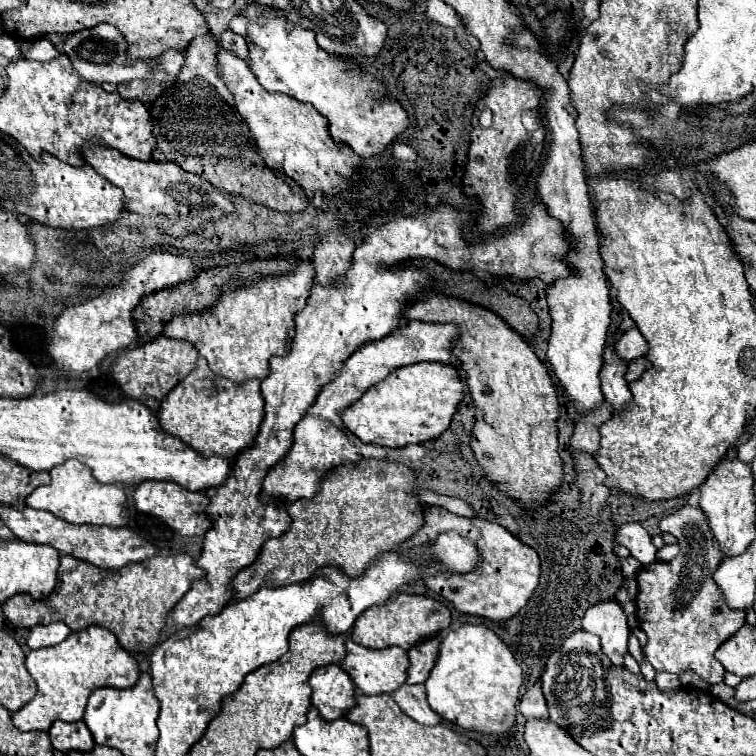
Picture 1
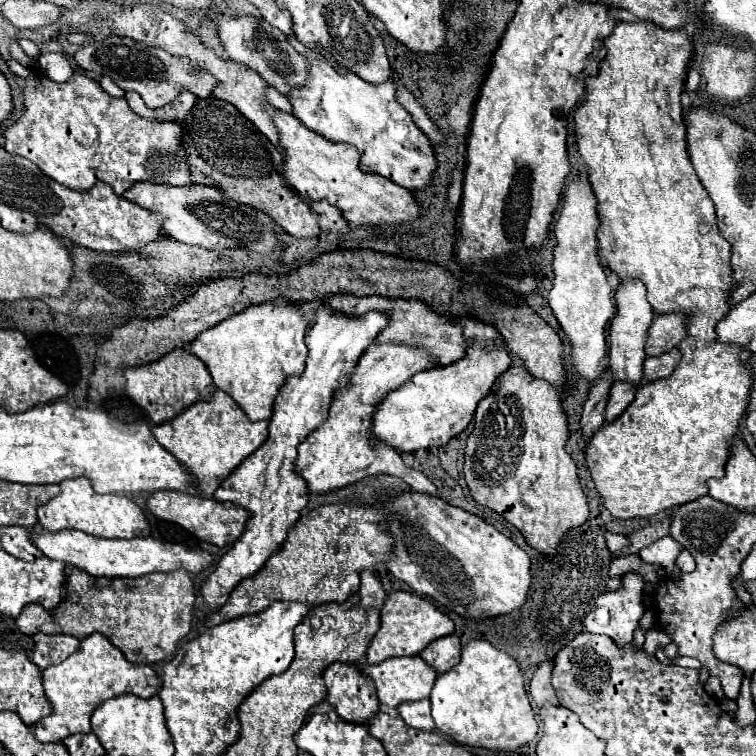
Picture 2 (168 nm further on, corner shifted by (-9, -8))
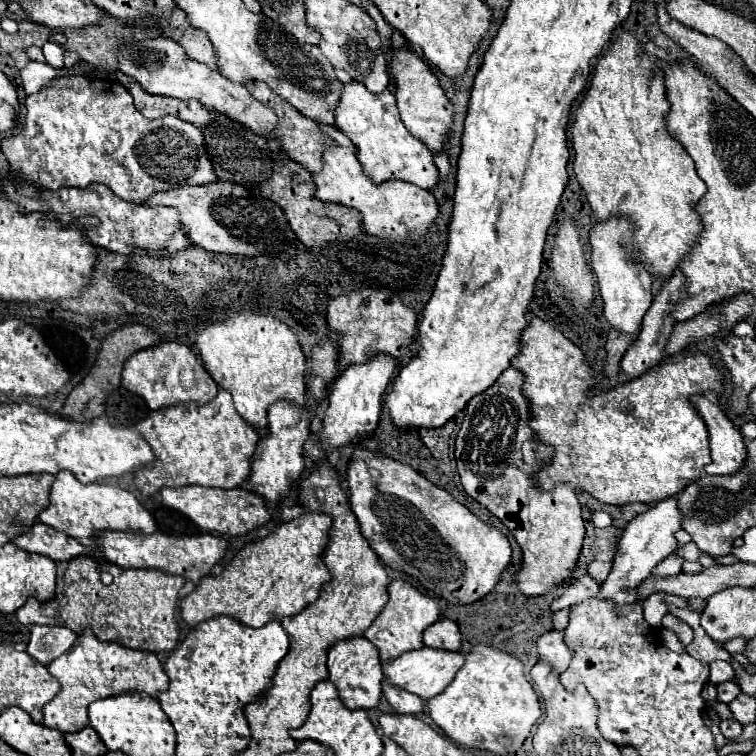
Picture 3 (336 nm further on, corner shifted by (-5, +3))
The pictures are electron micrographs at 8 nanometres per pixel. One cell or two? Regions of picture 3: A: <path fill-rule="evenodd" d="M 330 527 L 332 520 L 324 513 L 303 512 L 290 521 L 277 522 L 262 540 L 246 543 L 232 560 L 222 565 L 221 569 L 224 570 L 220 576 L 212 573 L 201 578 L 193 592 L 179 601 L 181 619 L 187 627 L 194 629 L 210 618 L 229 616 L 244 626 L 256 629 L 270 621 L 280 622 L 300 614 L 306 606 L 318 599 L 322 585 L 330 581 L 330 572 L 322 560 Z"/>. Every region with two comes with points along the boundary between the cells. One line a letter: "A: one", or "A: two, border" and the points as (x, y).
A: one

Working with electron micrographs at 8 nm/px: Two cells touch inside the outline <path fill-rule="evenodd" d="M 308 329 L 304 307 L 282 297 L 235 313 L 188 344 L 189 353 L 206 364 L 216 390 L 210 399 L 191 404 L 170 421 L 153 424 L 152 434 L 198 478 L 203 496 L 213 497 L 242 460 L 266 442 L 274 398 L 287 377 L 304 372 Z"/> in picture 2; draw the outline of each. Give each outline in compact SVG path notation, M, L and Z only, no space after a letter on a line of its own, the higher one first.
M282 297L235 313L202 331L187 348L206 364L216 388L235 399L252 421L269 420L274 398L287 377L301 376L304 372L308 329L304 307Z
M216 388L210 399L191 404L190 407L162 425L153 424L152 434L162 447L172 452L179 463L183 463L198 478L200 493L205 497L213 497L216 489L234 472L236 467L239 467L242 460L252 455L266 442L267 437L269 437L268 426L269 420L252 421L239 407L235 399L232 399L225 391Z

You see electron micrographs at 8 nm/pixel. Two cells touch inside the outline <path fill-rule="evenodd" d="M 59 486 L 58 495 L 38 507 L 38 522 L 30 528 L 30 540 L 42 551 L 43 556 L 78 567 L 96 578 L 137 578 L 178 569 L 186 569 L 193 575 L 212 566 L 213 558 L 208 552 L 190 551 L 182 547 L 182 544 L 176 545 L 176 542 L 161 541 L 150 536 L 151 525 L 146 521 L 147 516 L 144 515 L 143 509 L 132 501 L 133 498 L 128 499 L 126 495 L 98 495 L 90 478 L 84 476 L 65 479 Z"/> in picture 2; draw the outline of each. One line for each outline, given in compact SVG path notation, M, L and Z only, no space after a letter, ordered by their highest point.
M84 476L65 479L59 486L58 495L37 509L37 524L48 531L74 529L90 536L117 539L150 536L151 525L146 521L147 516L143 509L132 501L133 498L128 499L126 495L98 495L90 478Z
M35 524L30 528L30 540L36 544L39 551L42 551L43 556L78 567L96 578L137 578L178 569L186 569L193 575L211 567L213 562L213 558L208 552L190 551L190 549L182 547L182 544L176 545L176 542L161 541L152 536L132 539L102 538L74 529L52 532L40 524Z

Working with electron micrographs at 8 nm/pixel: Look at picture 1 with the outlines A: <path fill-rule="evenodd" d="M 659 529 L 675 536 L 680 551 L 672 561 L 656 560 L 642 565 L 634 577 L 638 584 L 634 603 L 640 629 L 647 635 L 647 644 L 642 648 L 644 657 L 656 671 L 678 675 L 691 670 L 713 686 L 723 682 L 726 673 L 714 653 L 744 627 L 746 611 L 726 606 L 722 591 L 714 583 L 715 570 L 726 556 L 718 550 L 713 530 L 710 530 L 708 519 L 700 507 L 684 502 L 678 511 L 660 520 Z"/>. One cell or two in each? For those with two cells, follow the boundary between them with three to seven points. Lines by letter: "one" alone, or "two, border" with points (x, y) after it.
A: one

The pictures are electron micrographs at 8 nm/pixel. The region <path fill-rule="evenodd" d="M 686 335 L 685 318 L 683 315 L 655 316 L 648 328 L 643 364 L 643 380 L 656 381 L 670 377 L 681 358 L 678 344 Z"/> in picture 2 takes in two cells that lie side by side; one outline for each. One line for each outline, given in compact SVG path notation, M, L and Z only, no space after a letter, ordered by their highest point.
M683 315L655 316L648 328L645 353L647 357L665 355L668 351L677 348L686 335L685 318Z
M678 348L668 351L665 355L647 357L643 364L643 380L645 382L656 381L670 377L676 364L681 358Z

